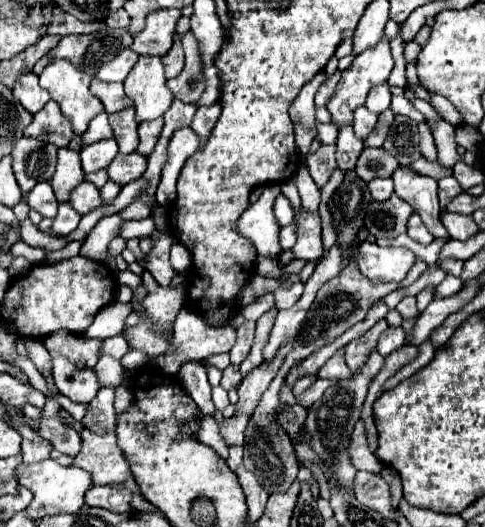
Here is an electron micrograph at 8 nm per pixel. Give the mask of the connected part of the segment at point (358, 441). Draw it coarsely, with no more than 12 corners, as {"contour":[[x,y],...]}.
{"contour":[[362,420],[352,432],[350,456],[356,470],[382,470],[368,450]]}

